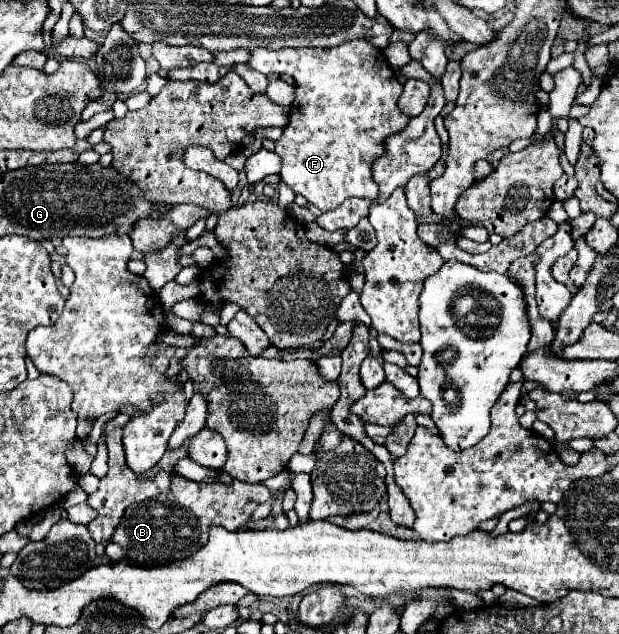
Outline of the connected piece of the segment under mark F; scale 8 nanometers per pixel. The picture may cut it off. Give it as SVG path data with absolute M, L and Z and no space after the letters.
M365 41L341 43L341 45L331 47L331 49L313 49L313 47L309 47L309 49L279 49L279 51L263 49L263 51L267 51L267 53L263 55L263 57L265 57L265 59L263 59L263 67L259 67L259 63L253 65L253 61L251 61L251 67L257 69L257 71L261 71L261 73L273 71L273 73L291 75L291 77L295 79L295 89L297 89L295 101L293 101L291 113L289 113L289 125L283 129L283 137L281 137L279 141L275 141L275 153L281 157L281 163L283 163L283 165L281 165L281 179L289 185L289 189L293 189L293 193L303 195L305 199L309 199L311 203L315 203L321 211L335 209L335 207L339 207L339 205L341 205L345 199L349 199L349 197L367 197L367 199L373 199L373 201L375 201L377 195L379 195L379 191L377 191L377 185L375 185L373 179L371 179L371 171L369 171L371 161L373 161L377 155L381 155L381 143L383 143L383 139L385 139L387 135L393 135L393 133L401 131L401 129L409 123L409 119L411 119L409 115L405 115L403 111L399 111L397 99L399 99L403 87L401 87L401 83L395 79L395 73L391 73L391 67L389 67L387 59L383 57L383 51L377 49L377 47L373 47L371 43L365 43Z

